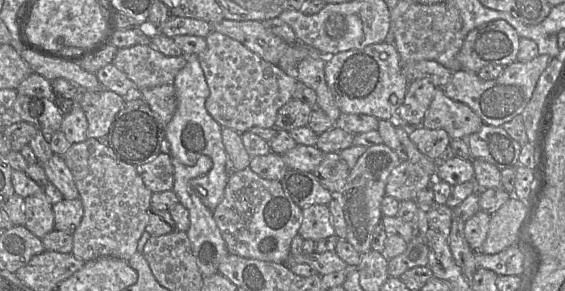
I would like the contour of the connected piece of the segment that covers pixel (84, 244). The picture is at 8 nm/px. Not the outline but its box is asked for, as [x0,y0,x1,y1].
[63,138,153,263]

